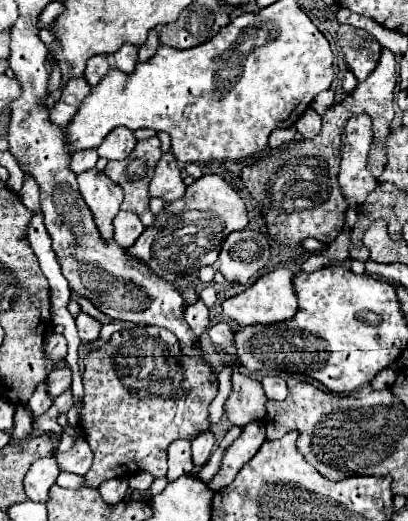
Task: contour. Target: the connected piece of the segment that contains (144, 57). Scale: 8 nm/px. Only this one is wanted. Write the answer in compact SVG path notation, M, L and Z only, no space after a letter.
M152 29L150 33L148 33L148 41L140 47L140 53L138 53L138 59L140 61L148 61L154 53L156 53L156 49L158 49L158 33Z

